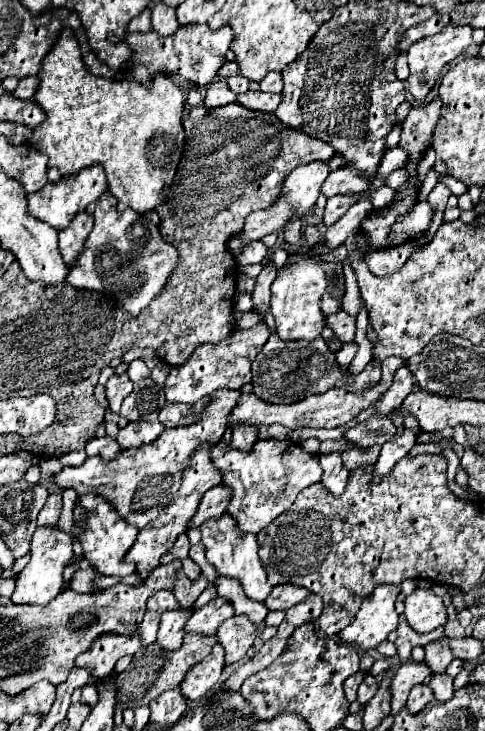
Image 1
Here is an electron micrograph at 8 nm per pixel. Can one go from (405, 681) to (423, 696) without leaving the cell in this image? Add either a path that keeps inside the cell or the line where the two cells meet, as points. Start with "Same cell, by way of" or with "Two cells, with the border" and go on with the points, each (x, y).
Two cells, with the border (405, 709), (406, 702), (408, 696), (410, 695), (410, 692), (412, 691), (412, 688), (414, 688), (414, 686), (423, 684)

